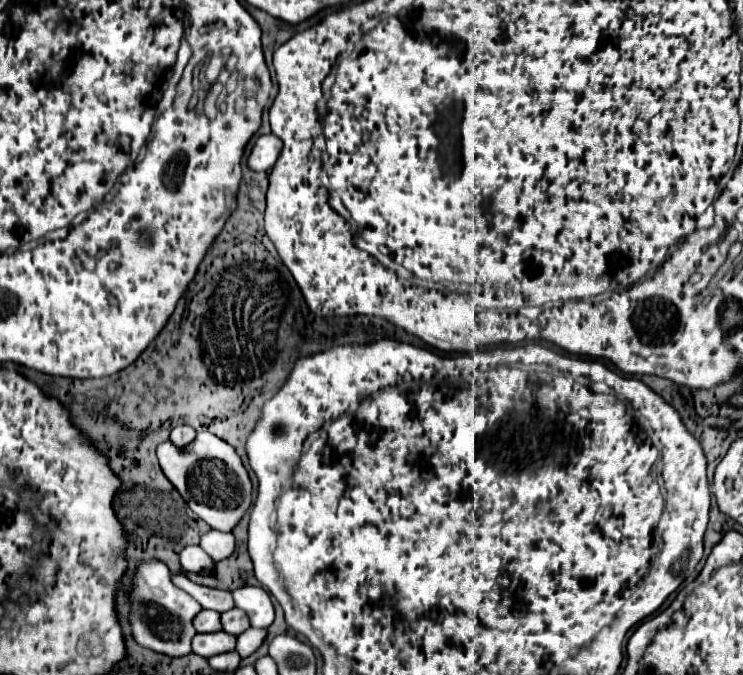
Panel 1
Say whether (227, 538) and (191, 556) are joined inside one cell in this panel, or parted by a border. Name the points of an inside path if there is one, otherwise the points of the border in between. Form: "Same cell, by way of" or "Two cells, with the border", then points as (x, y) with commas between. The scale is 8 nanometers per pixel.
Two cells, with the border (199, 545), (215, 562)

